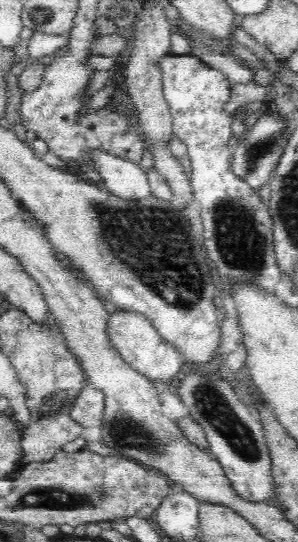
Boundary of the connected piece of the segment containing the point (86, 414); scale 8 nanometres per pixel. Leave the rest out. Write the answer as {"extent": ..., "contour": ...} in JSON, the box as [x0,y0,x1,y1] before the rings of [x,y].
{"extent":[70,384,104,428],"contour":[[[86,384],[78,398],[72,402],[70,415],[83,428],[102,427],[104,422],[104,393],[94,386]]]}

